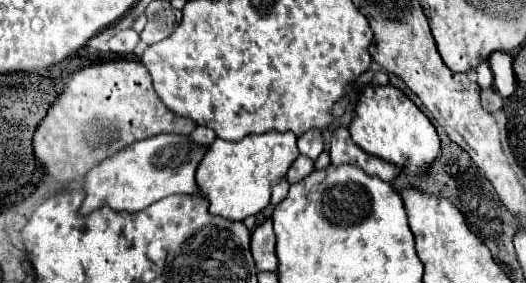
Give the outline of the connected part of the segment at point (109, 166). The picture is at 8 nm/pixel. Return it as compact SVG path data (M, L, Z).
M159 134L147 140L139 140L125 150L119 150L113 156L105 158L85 174L85 200L79 208L79 214L85 216L103 206L109 206L113 210L139 212L171 194L195 194L195 170L203 154L205 146L193 144L189 136Z

